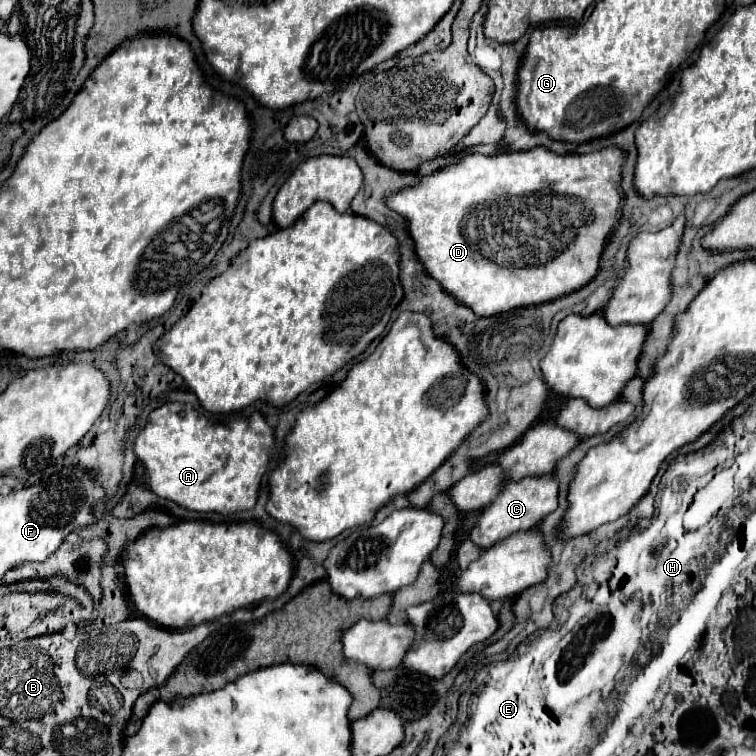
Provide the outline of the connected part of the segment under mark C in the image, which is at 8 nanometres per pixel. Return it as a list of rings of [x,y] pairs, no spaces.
[[[534,476],[534,478],[522,478],[518,482],[506,482],[506,486],[500,490],[498,498],[482,510],[478,524],[470,532],[470,540],[486,550],[488,546],[494,546],[494,542],[518,532],[518,530],[532,530],[540,524],[540,520],[556,510],[558,502],[558,484],[552,476]]]

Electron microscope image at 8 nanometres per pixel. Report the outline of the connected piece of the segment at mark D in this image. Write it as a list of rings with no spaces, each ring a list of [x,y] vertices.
[[[542,146],[528,152],[498,152],[492,156],[468,154],[426,176],[420,184],[396,190],[386,204],[406,218],[416,256],[426,274],[456,302],[470,306],[478,316],[490,316],[556,300],[594,278],[600,254],[620,218],[620,170],[624,158],[618,148],[580,156],[554,154]]]

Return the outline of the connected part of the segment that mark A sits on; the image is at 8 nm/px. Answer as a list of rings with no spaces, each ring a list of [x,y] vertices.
[[[166,402],[150,412],[146,426],[134,440],[134,456],[144,470],[138,484],[192,512],[250,510],[274,448],[272,434],[260,412],[228,424],[214,424],[190,404]]]

